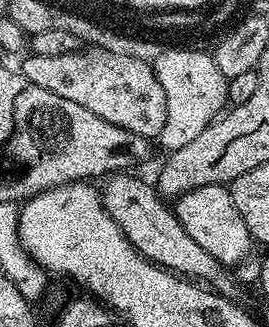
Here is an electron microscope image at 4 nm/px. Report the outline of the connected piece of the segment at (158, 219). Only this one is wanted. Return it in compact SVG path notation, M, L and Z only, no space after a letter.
M120 172L108 177L106 182L107 187L101 190L103 202L137 252L163 269L170 270L172 274L178 274L180 278L194 280L224 296L232 293L230 290L235 286L231 279L232 271L209 256L209 252L205 252L205 248L201 248L201 244L197 244L197 240L193 240L185 228L181 228L181 220L177 220L174 209L168 203L167 206L163 203L166 201L160 197L152 183L150 186L134 178L131 172Z

